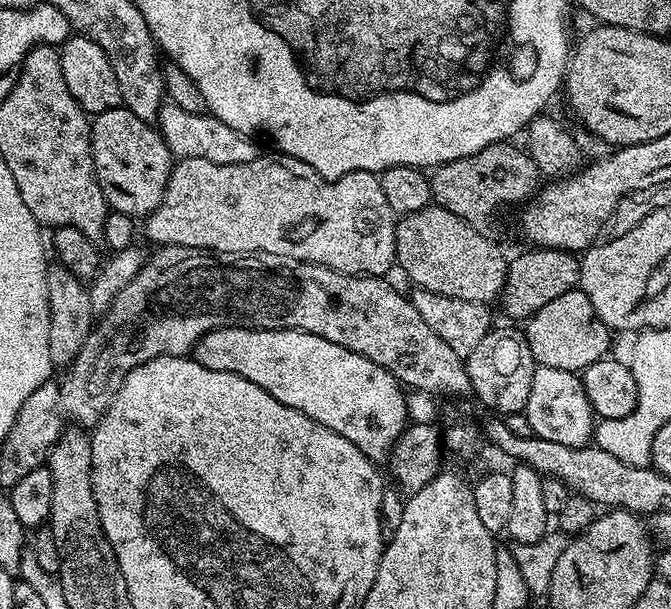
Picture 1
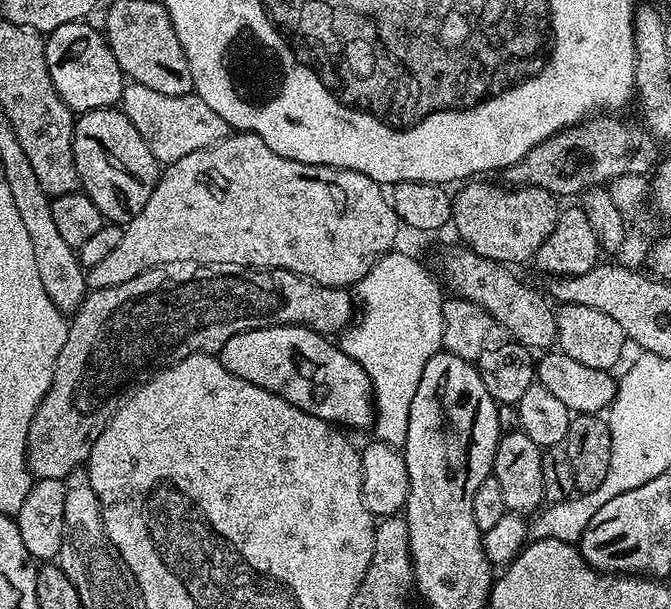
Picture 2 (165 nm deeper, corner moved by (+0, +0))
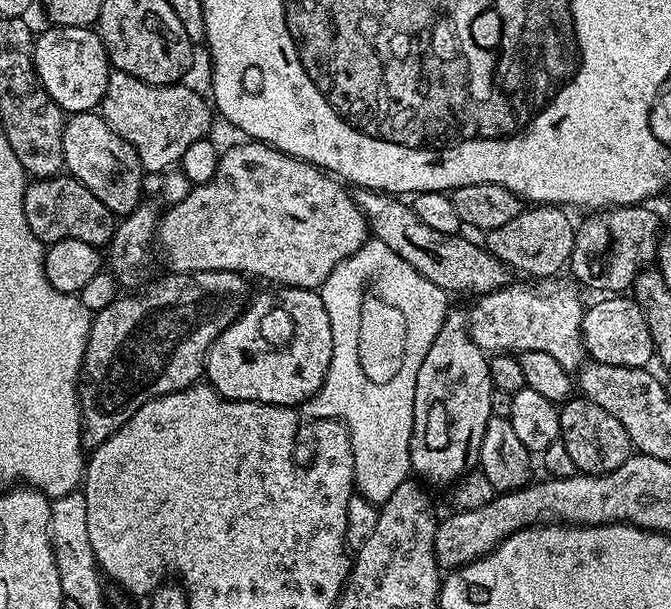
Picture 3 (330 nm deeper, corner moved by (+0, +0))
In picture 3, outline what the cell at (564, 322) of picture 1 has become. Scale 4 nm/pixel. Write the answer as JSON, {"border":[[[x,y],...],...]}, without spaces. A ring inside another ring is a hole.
{"border":[[[612,294],[609,297],[609,300],[600,300],[597,304],[589,303],[584,309],[580,337],[585,353],[595,363],[606,366],[648,368],[654,360],[654,349],[644,311],[627,295]]]}

